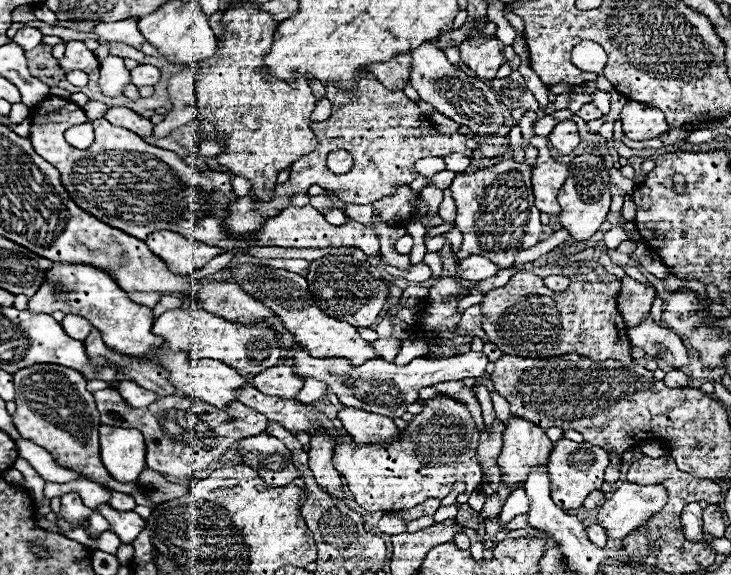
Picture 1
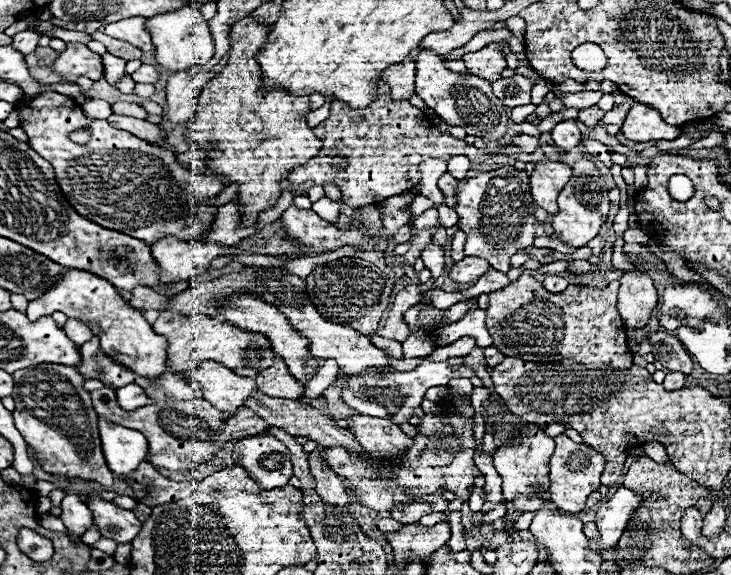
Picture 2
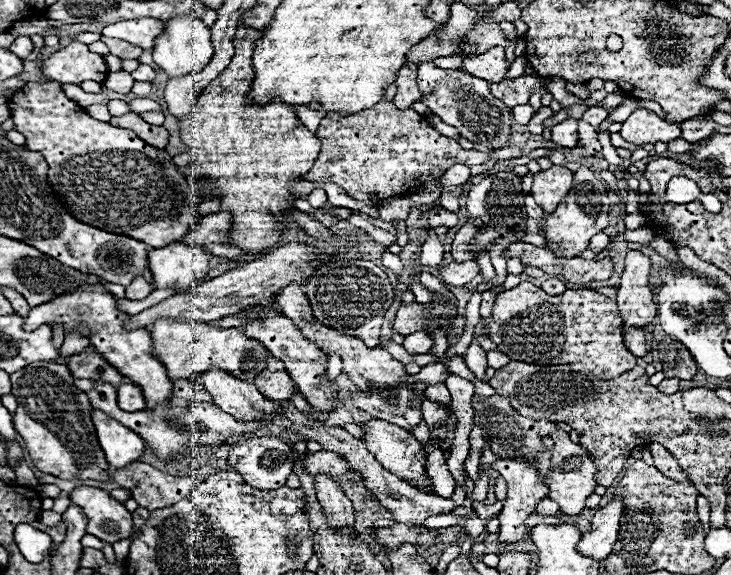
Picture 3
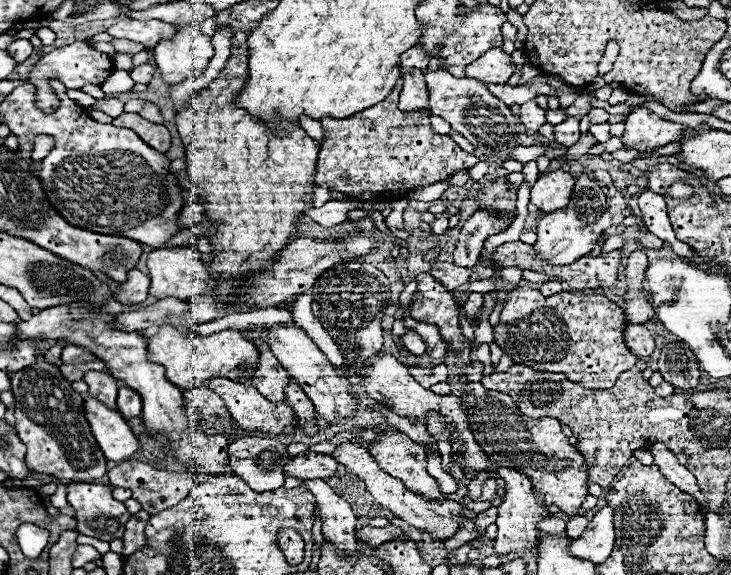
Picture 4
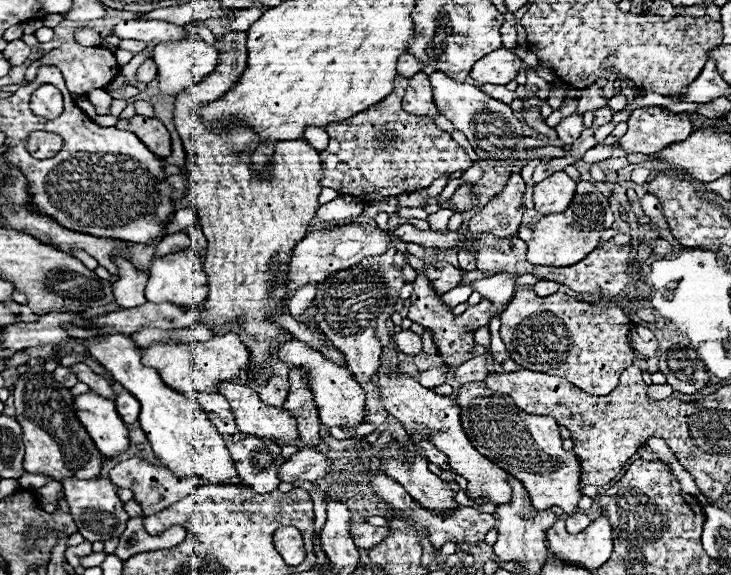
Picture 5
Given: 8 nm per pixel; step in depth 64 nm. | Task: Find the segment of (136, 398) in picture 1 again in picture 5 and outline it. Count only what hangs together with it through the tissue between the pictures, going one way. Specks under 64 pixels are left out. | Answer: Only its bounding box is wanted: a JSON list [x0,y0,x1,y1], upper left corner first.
[116,390,140,424]

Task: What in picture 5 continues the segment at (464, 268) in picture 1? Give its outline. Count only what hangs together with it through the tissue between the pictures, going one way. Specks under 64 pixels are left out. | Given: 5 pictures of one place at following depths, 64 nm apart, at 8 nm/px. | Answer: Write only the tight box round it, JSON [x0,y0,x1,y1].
[426,262,464,294]

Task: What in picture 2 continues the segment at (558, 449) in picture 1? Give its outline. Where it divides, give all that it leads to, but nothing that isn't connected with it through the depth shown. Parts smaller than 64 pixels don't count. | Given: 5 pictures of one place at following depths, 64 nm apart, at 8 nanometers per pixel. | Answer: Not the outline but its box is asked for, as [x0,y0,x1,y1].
[548,434,604,514]

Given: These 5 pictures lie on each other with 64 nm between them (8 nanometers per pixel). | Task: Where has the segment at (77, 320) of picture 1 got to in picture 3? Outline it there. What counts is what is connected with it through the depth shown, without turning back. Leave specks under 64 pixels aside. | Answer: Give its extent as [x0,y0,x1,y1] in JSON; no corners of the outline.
[62,334,88,356]

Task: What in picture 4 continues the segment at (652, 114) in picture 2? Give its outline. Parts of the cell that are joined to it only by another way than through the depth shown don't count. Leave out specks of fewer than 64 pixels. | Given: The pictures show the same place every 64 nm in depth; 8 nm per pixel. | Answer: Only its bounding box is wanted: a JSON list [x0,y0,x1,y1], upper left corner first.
[622,108,686,152]

